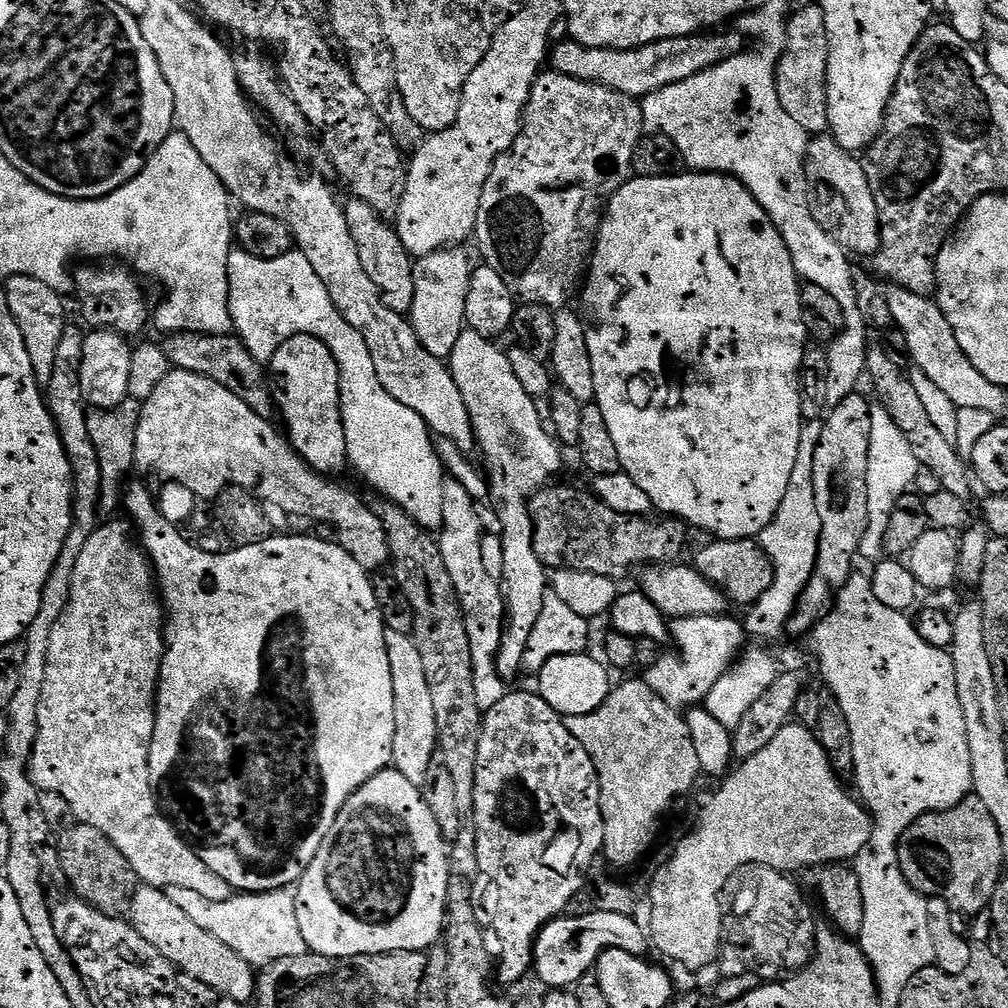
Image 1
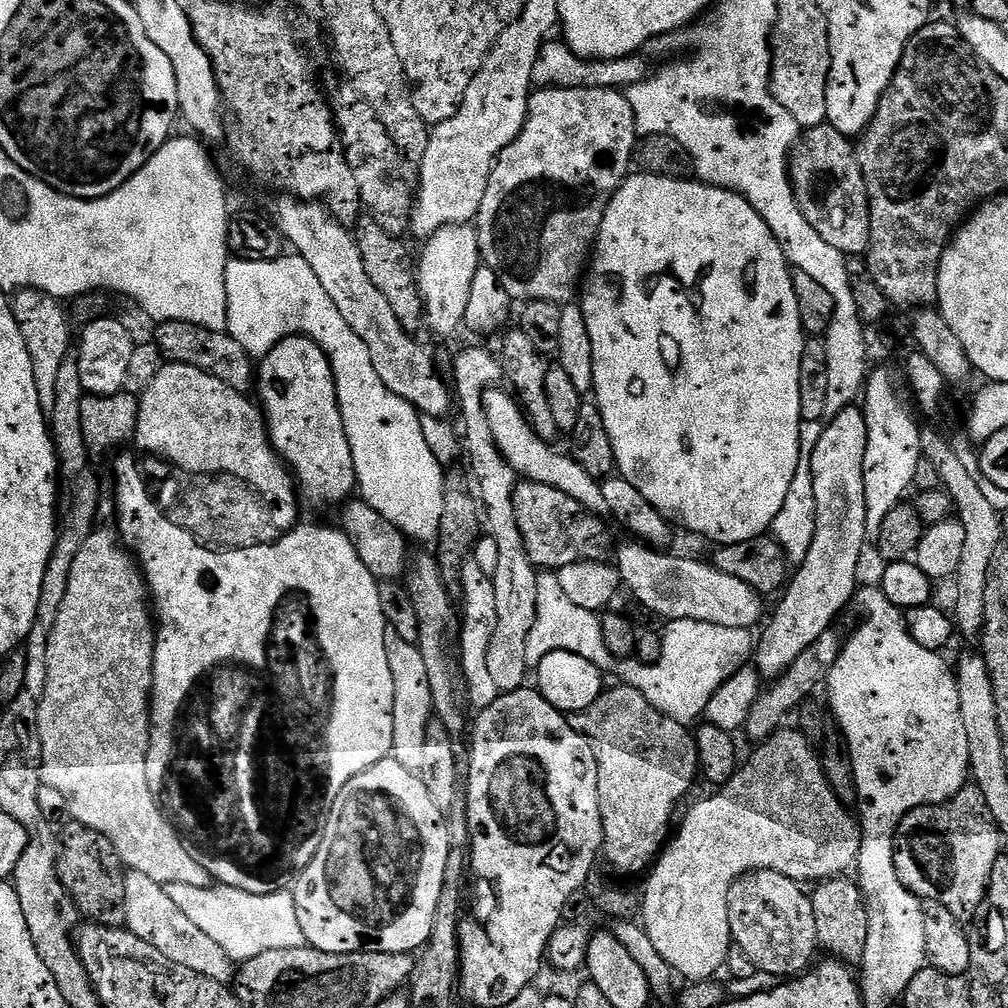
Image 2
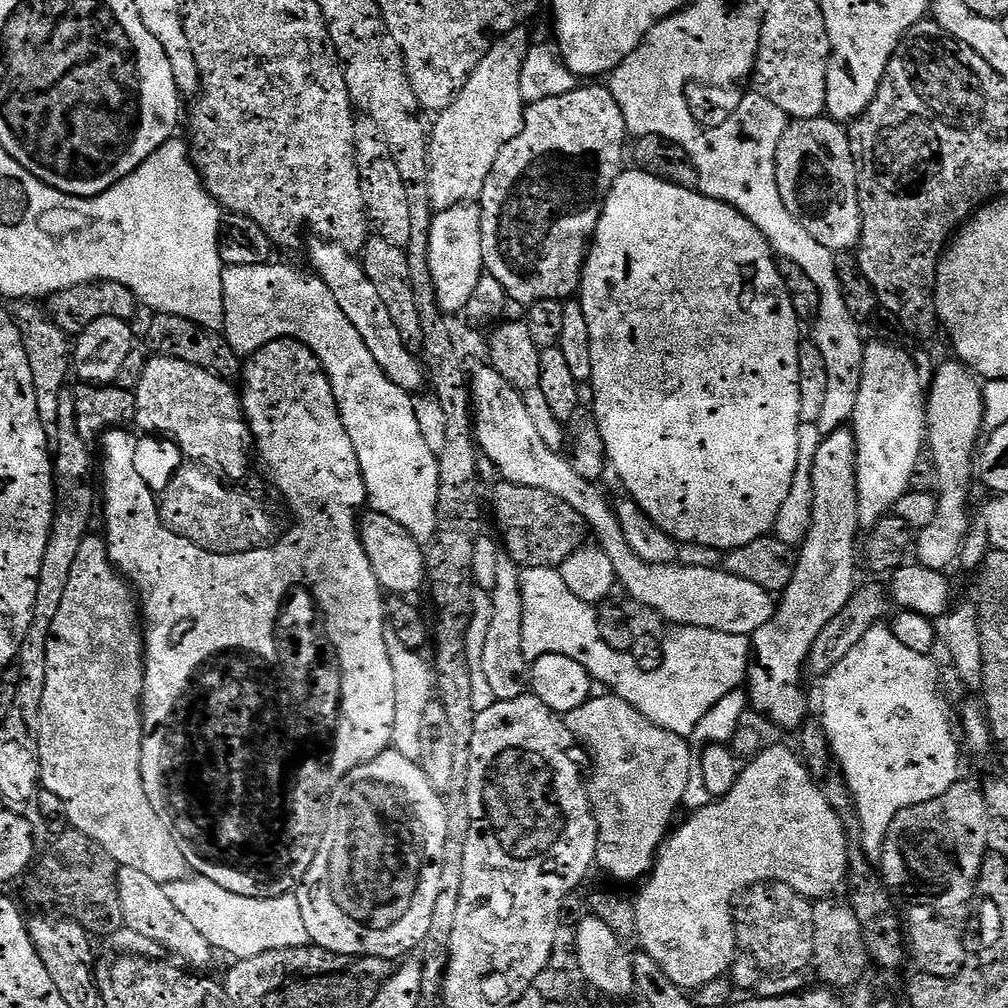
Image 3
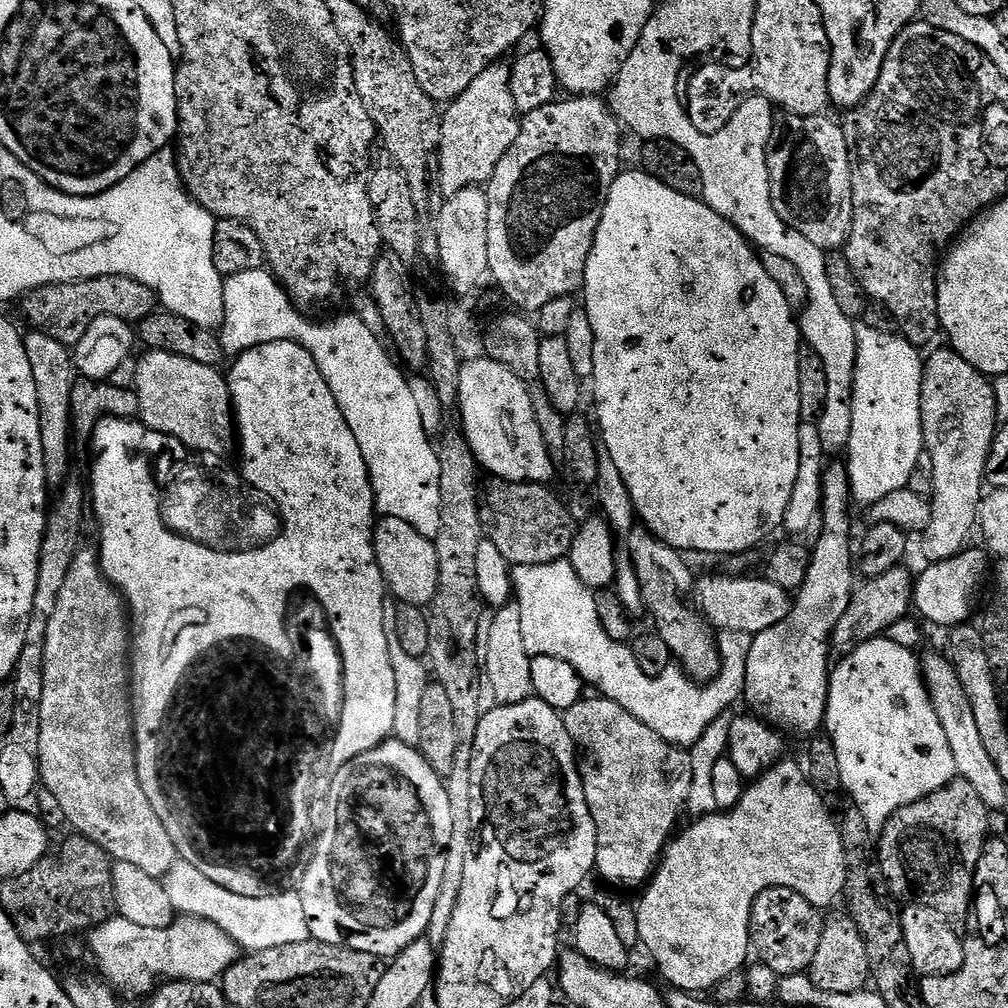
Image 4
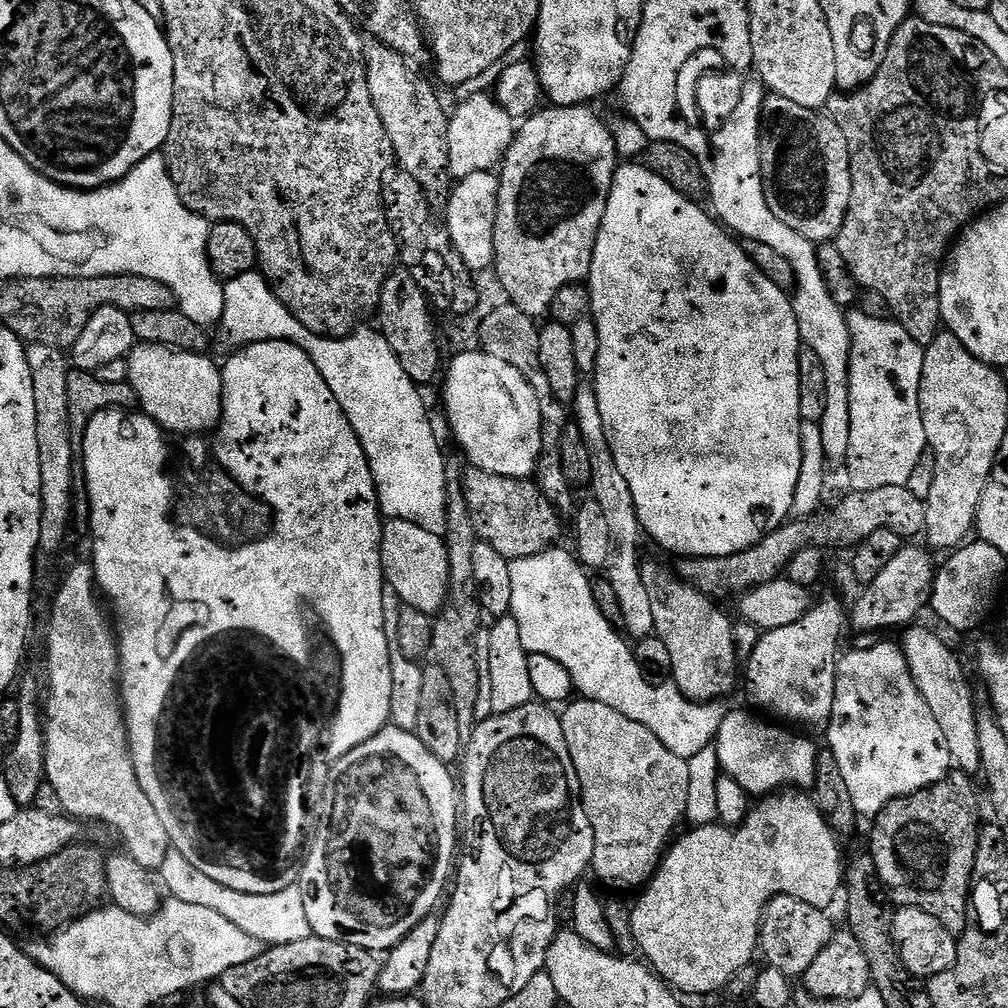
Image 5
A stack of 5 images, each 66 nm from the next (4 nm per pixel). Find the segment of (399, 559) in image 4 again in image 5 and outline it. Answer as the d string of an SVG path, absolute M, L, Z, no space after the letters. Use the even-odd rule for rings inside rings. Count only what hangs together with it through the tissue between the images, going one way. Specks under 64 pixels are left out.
M388 520L384 525L380 553L386 584L397 591L401 605L429 614L439 613L444 607L444 601L448 599L450 578L445 537L439 532L422 530L422 526L414 522Z

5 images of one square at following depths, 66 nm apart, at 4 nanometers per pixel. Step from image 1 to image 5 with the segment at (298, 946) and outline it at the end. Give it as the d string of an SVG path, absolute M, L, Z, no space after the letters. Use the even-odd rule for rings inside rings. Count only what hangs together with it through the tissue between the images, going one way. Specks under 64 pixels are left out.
M169 850L166 854L158 869L158 876L162 884L164 879L163 887L168 887L175 899L190 902L193 906L206 906L209 910L222 914L222 918L234 922L238 930L246 930L246 934L258 938L266 946L302 942L313 935L299 887L278 890L278 894L242 894L222 886L222 882L214 882L214 878L206 878L202 870L190 866L190 862L186 862L186 858L182 858L182 854L175 850Z

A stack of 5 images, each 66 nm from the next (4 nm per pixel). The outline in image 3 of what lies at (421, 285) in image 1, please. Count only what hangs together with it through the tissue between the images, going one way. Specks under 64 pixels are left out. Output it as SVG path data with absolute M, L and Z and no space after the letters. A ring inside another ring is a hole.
M479 203L459 204L433 215L428 257L438 306L446 314L463 313L474 294L474 286L478 286L478 278L486 275L482 258L482 218Z

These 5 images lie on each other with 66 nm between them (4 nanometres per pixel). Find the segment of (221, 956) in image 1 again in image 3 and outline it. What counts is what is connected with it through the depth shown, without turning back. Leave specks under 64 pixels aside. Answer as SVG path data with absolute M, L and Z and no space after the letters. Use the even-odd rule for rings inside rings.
M121 868L118 874L118 899L122 902L125 928L134 930L134 934L142 934L144 938L150 938L161 950L168 951L169 948L170 951L177 952L181 956L179 959L185 965L196 966L192 964L211 962L212 956L214 957L212 943L202 934L198 934L195 926L170 903L164 885L154 882L154 878L138 870Z

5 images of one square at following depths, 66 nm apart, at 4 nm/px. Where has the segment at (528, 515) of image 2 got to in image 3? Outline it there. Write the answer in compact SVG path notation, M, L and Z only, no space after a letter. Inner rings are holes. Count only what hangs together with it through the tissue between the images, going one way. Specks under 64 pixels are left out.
M500 482L500 485L492 492L492 512L496 515L496 524L500 527L500 532L504 535L502 538L502 548L508 557L521 569L526 568L560 568L566 562L566 558L570 558L570 554L574 554L579 548L584 547L590 536L588 523L582 518L582 514L578 514L574 510L574 506L566 506L566 502L562 502L562 498L554 498L554 494L550 494L546 490L534 490L534 486L518 486L507 482Z

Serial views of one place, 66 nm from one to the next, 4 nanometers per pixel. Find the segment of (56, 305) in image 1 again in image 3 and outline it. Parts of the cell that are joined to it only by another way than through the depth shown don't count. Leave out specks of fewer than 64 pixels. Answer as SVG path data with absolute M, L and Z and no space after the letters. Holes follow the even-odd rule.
M24 302L19 308L20 313L17 311L14 319L22 334L26 362L30 362L34 394L38 398L38 414L42 418L42 426L52 434L55 433L58 422L58 400L66 390L67 384L64 383L68 380L68 372L70 376L74 368L74 348L70 337L52 321L51 316L39 303Z

